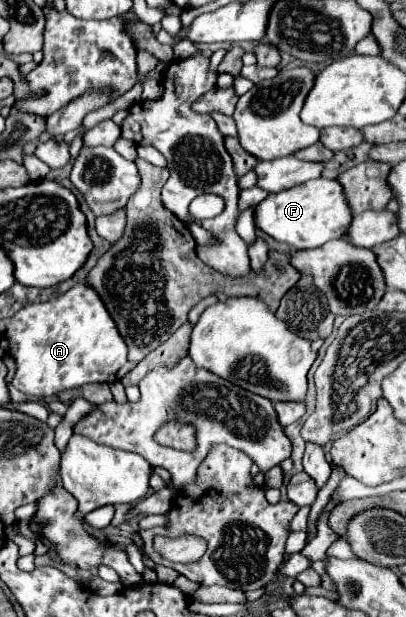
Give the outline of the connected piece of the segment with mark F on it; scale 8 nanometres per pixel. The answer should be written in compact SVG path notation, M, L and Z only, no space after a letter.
M324 177L286 189L282 193L272 193L256 205L256 227L260 227L264 233L278 241L288 243L294 251L316 249L326 241L344 237L350 221L352 209L346 201L342 185L334 179Z

